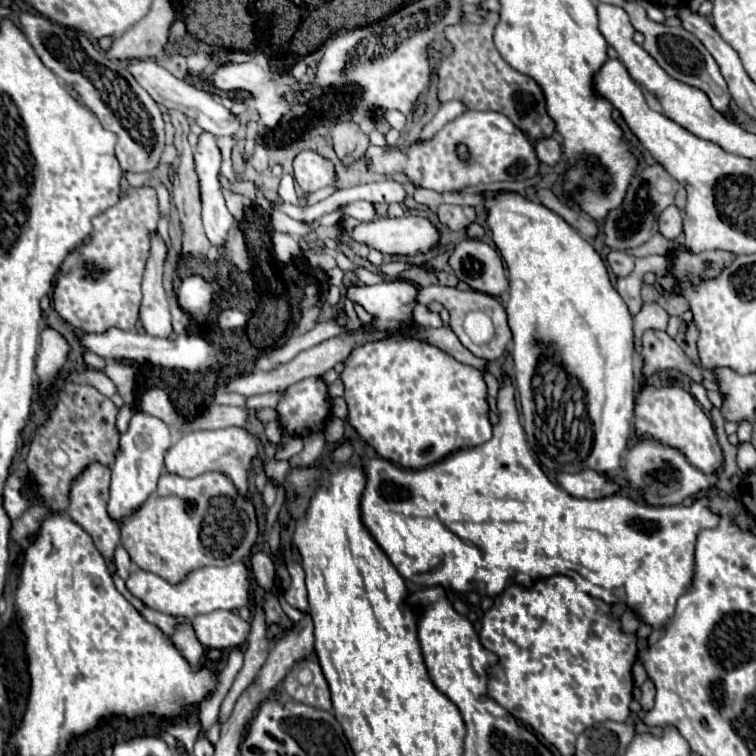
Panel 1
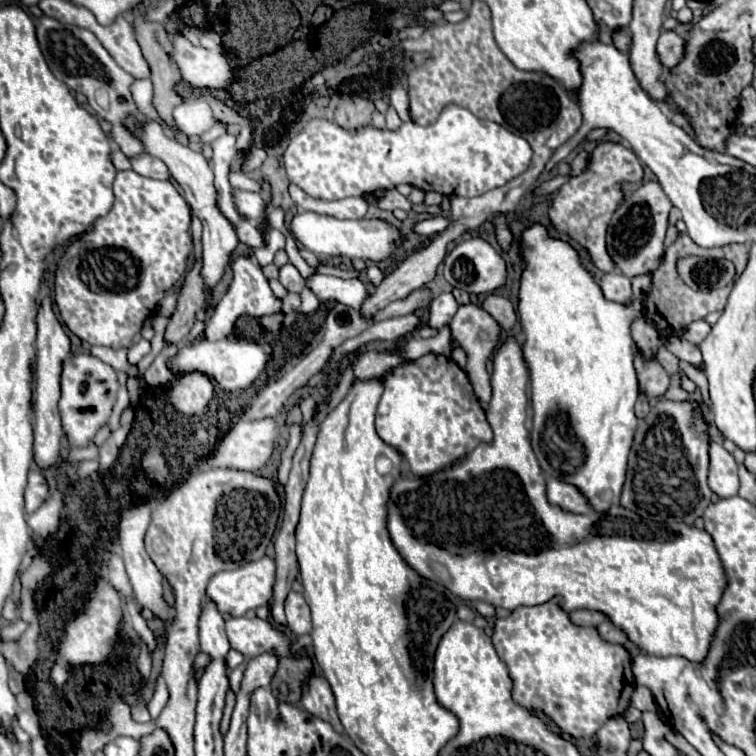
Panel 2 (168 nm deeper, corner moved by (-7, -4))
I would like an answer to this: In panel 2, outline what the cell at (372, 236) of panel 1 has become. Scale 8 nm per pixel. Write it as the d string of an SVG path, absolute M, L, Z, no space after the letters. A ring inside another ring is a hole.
M314 212L296 214L290 222L290 232L302 246L314 254L324 256L346 256L346 258L364 258L372 262L388 260L396 248L404 242L400 230L386 220L338 220L332 216L320 216Z

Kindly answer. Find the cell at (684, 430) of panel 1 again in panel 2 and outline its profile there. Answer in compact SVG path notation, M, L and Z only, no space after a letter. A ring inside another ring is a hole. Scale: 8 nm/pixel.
M708 438L708 454L710 454L708 484L712 492L716 492L720 498L734 496L738 492L738 464L734 456L712 438Z

